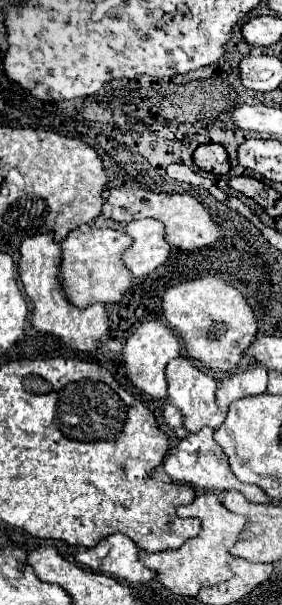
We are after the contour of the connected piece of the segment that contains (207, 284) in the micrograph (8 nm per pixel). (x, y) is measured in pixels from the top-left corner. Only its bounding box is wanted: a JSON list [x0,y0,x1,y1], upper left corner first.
[162,275,258,373]

